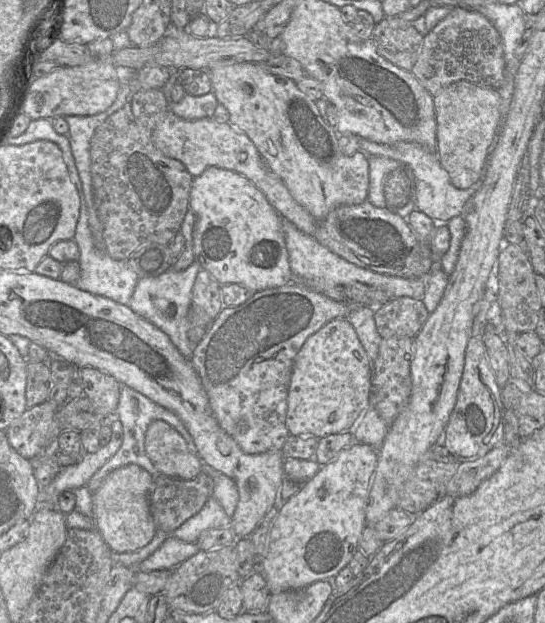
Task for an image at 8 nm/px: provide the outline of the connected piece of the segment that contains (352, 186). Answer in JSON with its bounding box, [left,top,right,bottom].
[208,62,370,220]

